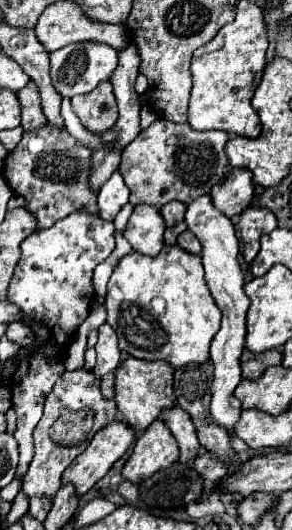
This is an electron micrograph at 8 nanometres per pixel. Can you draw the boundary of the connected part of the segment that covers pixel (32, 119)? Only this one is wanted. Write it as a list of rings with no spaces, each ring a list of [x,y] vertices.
[[[29,83],[21,91],[17,91],[17,97],[21,101],[21,127],[23,127],[23,131],[45,127],[47,119],[41,111],[41,101],[39,101],[39,93],[37,93],[35,85]]]

